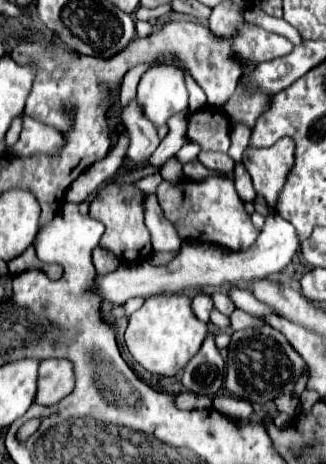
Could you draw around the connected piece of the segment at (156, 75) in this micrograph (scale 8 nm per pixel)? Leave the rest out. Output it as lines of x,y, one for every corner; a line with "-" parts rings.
175,65
149,67
137,87
137,105
155,125
165,125
169,117
185,111
189,91
181,69

